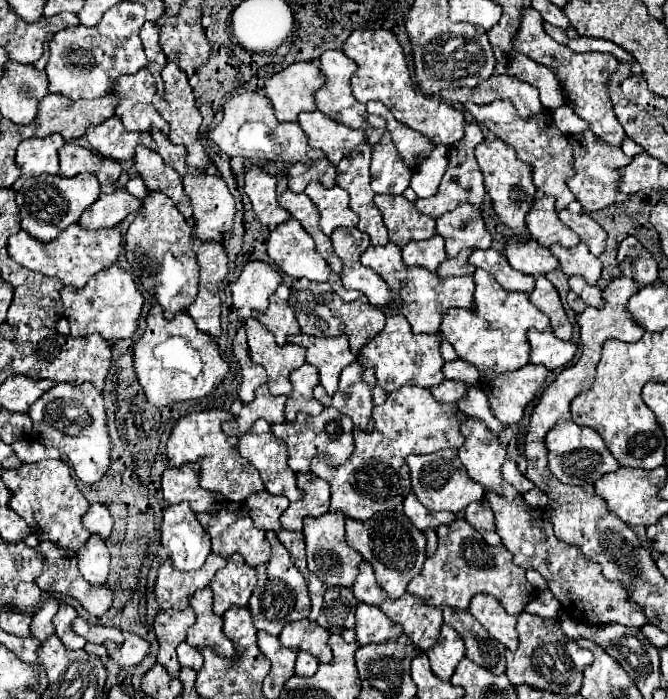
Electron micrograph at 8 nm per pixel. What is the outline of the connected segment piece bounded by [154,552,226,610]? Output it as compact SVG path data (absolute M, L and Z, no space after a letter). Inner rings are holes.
M212 552L210 558L204 562L204 566L194 572L180 572L172 566L170 560L164 560L162 566L158 568L158 578L156 578L156 588L154 588L154 596L160 608L162 610L186 608L188 596L200 588L206 588L212 576L222 566L226 566L226 558L216 552Z

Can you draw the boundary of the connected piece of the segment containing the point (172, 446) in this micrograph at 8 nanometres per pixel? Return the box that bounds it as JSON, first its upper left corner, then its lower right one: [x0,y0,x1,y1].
[166,410,264,502]

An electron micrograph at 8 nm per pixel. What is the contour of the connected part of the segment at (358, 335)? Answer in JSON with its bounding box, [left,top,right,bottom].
[288,280,386,354]

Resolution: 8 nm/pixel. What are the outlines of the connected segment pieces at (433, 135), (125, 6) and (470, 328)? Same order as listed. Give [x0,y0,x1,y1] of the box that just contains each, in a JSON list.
[[342,30,464,146],[46,2,146,100],[440,270,550,382]]

